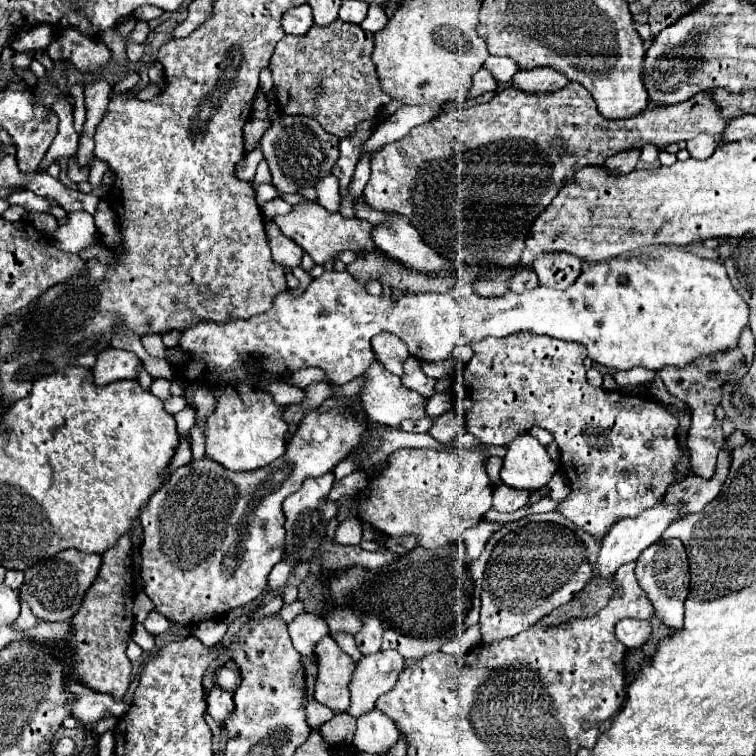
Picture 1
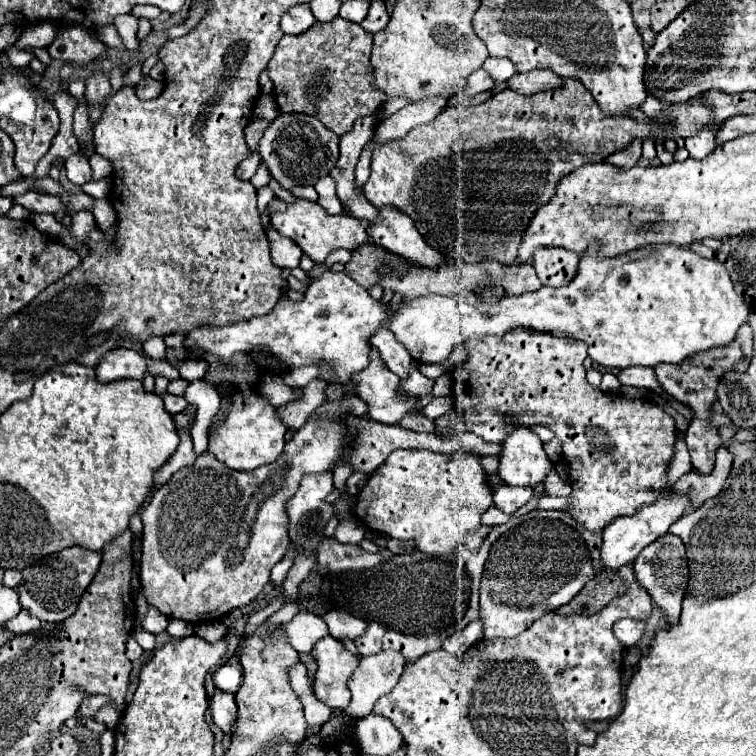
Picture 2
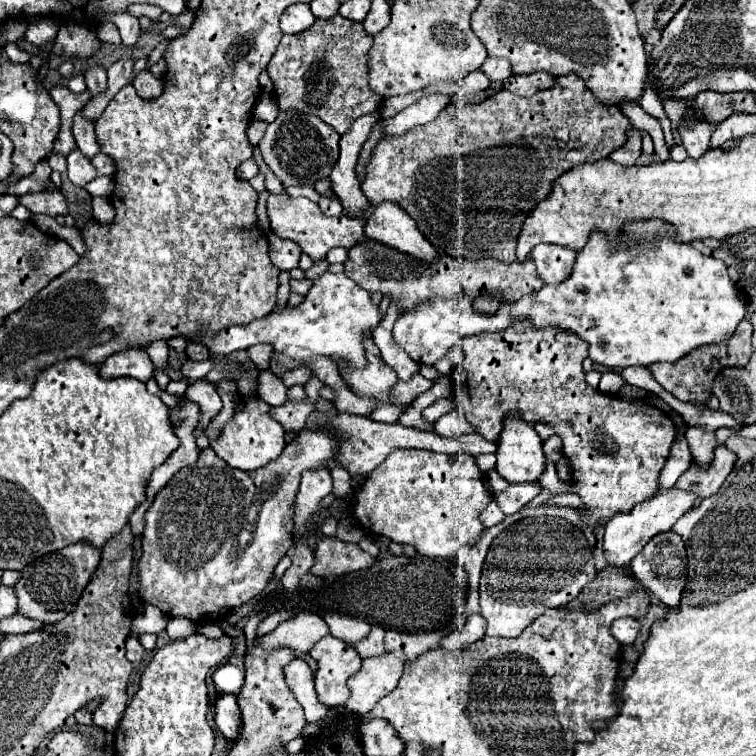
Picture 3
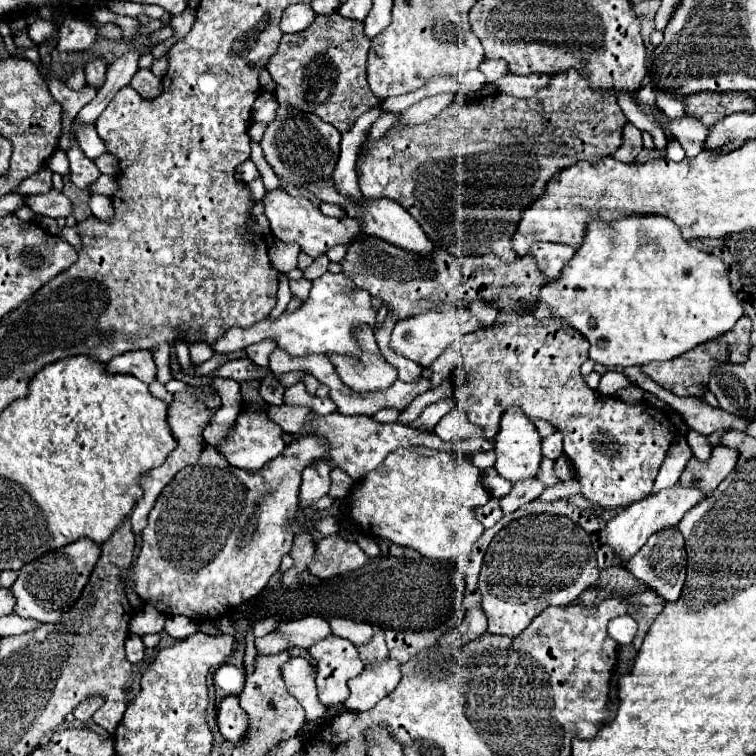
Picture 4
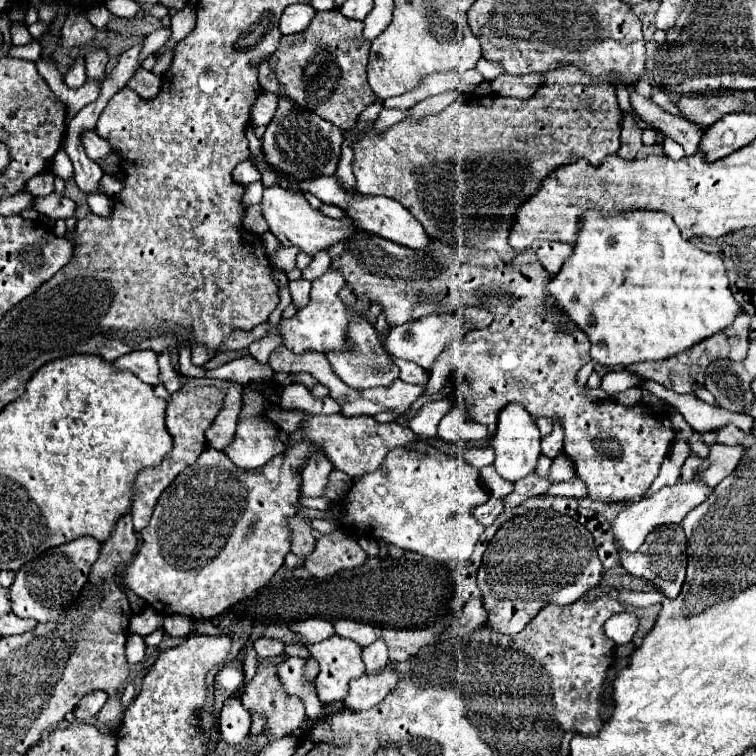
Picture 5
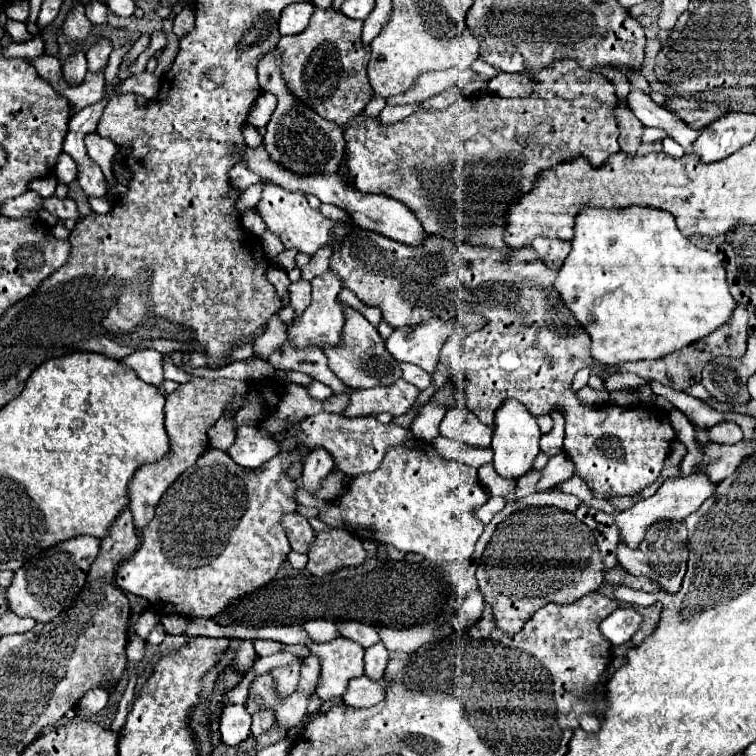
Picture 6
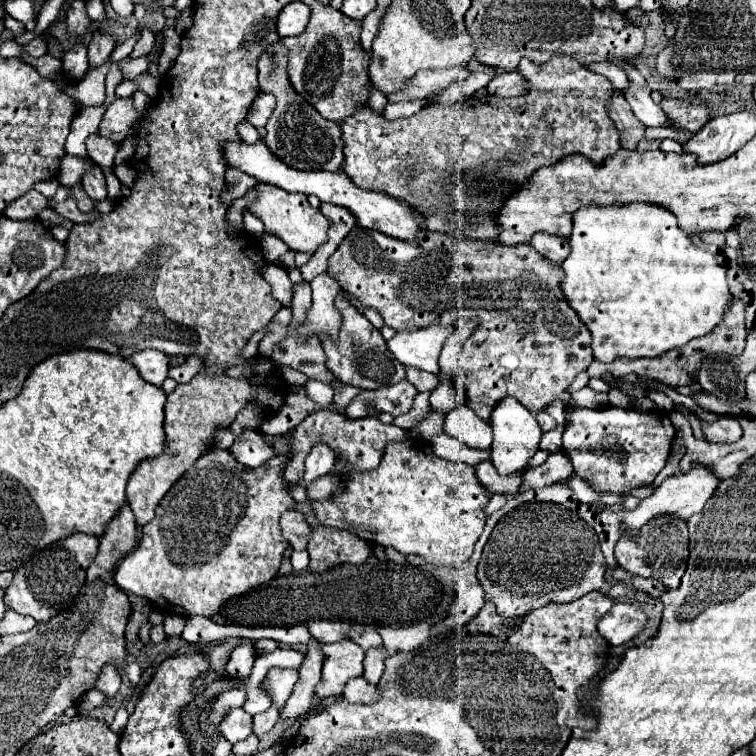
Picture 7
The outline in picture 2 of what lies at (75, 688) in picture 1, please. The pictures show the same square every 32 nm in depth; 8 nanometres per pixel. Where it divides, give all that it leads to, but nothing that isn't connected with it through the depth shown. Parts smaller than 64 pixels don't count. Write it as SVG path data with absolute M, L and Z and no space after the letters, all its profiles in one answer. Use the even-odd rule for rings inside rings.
M90 696L88 700L84 700L84 702L80 704L78 712L84 714L84 716L94 718L94 714L96 714L104 704L108 704L108 698L106 698L106 696Z

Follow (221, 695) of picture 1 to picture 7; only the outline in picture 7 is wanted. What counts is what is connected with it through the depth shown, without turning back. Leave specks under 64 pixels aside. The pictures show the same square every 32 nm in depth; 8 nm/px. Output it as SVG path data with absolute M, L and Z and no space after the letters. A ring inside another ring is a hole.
M236 708L224 718L224 722L220 724L220 732L226 736L226 740L236 744L238 740L252 736L252 722L254 720L250 714L246 714L242 708Z

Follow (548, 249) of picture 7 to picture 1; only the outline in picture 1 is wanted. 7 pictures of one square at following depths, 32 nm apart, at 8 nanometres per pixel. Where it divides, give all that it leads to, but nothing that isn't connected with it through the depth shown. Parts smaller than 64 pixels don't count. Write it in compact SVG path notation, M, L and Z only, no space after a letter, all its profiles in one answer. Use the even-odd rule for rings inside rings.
M542 252L534 260L534 272L538 274L540 286L568 288L580 274L582 260L568 252Z

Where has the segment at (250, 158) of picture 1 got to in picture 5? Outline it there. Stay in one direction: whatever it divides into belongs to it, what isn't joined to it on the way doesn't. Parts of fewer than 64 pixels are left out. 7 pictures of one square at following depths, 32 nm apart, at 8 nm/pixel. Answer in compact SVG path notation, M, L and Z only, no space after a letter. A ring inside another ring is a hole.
M240 162L234 172L232 172L232 178L238 186L247 187L252 182L258 182L260 180L260 172L256 172L248 162Z

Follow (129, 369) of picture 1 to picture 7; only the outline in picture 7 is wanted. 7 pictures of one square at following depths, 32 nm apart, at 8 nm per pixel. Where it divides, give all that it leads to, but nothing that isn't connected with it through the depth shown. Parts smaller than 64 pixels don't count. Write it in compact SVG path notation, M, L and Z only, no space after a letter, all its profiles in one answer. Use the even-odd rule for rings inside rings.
M142 350L128 358L138 370L140 376L146 382L152 382L154 386L162 386L162 382L168 378L170 358L160 350Z

